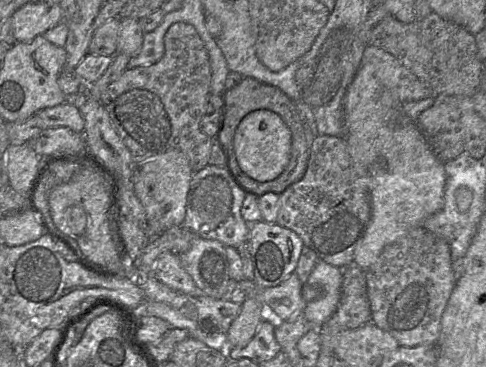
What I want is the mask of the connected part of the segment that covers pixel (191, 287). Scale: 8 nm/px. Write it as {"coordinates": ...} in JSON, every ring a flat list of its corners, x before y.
{"coordinates":[[178,253,160,254,153,263,153,276,175,291,192,296,204,295,182,266]]}

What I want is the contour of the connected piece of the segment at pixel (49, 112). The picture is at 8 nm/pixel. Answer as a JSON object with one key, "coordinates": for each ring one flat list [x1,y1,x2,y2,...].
{"coordinates":[[64,102,54,107,44,108,36,114,38,125,43,130,64,126,82,133,85,128,85,121,80,109,71,102]]}

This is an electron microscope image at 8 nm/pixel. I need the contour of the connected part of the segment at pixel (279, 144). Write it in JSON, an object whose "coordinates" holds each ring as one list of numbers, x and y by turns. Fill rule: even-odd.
{"coordinates":[[258,109,247,114,238,125,234,152,242,172,258,182,268,182,279,177,291,156,291,131,283,119,270,110]]}

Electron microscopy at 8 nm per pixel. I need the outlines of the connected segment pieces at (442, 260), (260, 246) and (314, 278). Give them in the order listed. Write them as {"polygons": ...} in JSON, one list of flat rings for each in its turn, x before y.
{"polygons":[[[417,226,385,246,365,274,371,322,404,346,436,345,442,315,456,283,447,242]],[[260,220,250,226,250,253,256,287,274,287,286,280,298,264,304,243,292,230,279,224]],[[318,259,306,284,319,285,320,296,306,303,302,313,314,326,324,324,335,312,340,301,343,268,338,268]]]}

